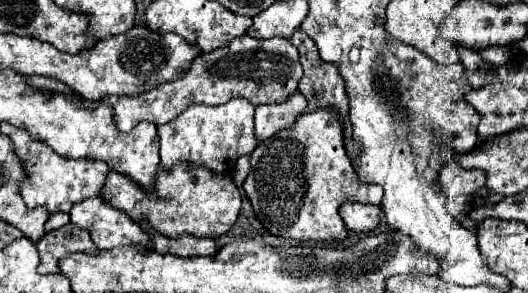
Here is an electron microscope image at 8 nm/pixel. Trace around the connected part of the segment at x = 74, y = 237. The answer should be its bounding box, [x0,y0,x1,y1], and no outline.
[37,223,101,275]

